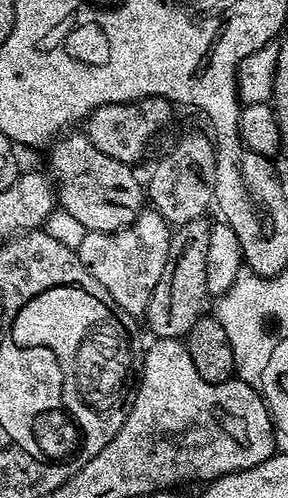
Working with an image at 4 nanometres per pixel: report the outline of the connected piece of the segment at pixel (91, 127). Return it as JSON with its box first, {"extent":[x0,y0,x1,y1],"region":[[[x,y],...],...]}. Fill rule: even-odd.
{"extent":[86,97,173,163],"region":[[[140,97],[137,101],[110,103],[98,107],[86,118],[86,135],[102,155],[129,163],[137,163],[152,145],[152,140],[164,129],[164,124],[172,117],[173,102],[164,97]]]}

